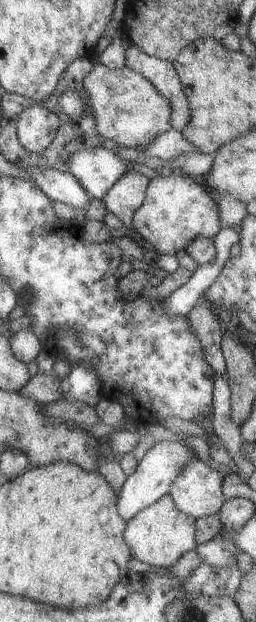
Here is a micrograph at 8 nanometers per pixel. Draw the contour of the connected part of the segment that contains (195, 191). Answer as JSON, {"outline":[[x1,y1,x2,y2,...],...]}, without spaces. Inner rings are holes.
{"outline":[[180,171,166,176,155,176,147,182,142,203,133,211,130,225,161,254,175,254,184,249,194,238,212,239,222,229,216,198,199,179,191,178]]}

